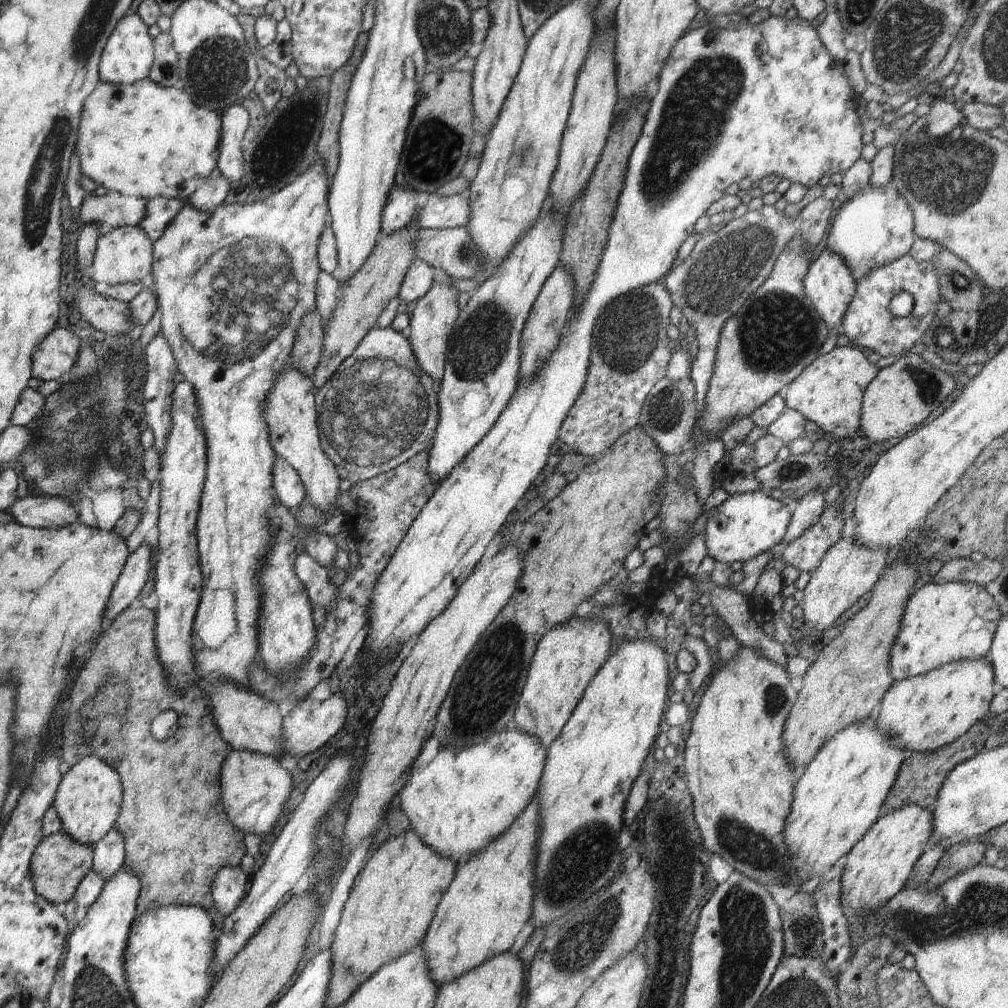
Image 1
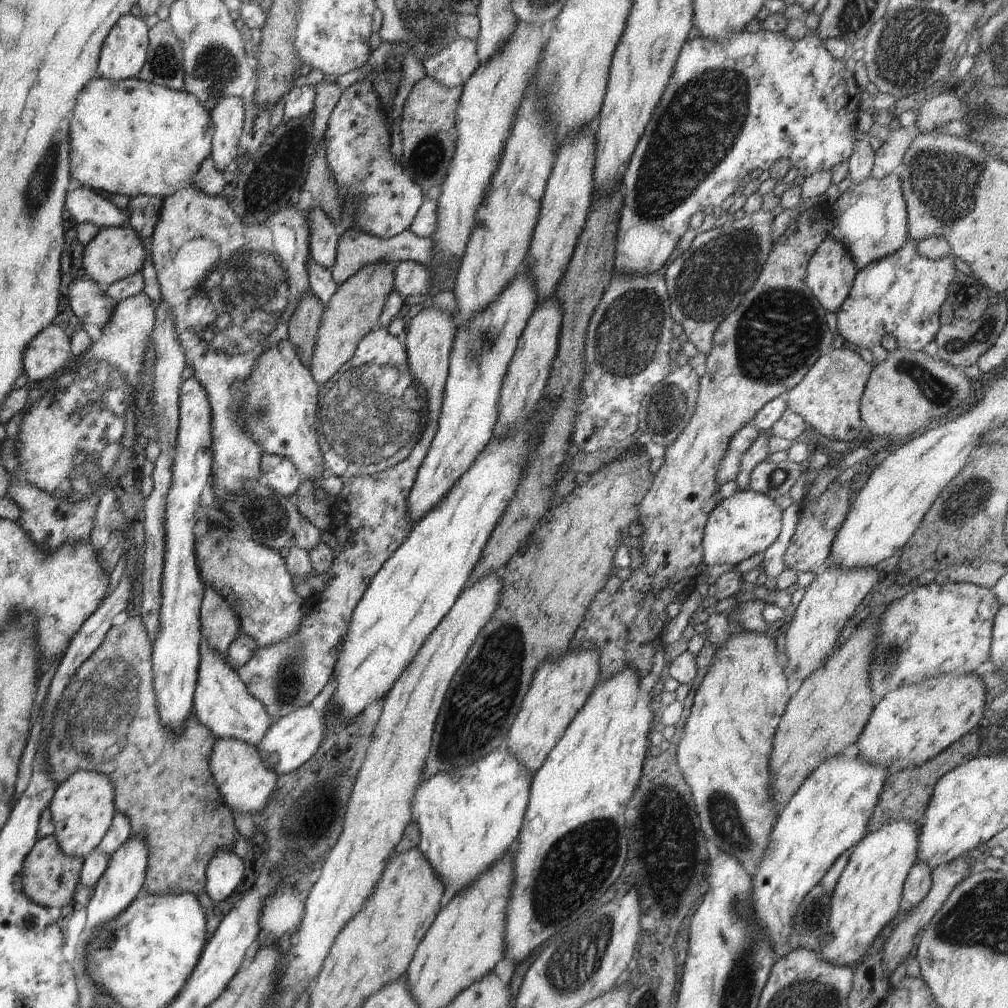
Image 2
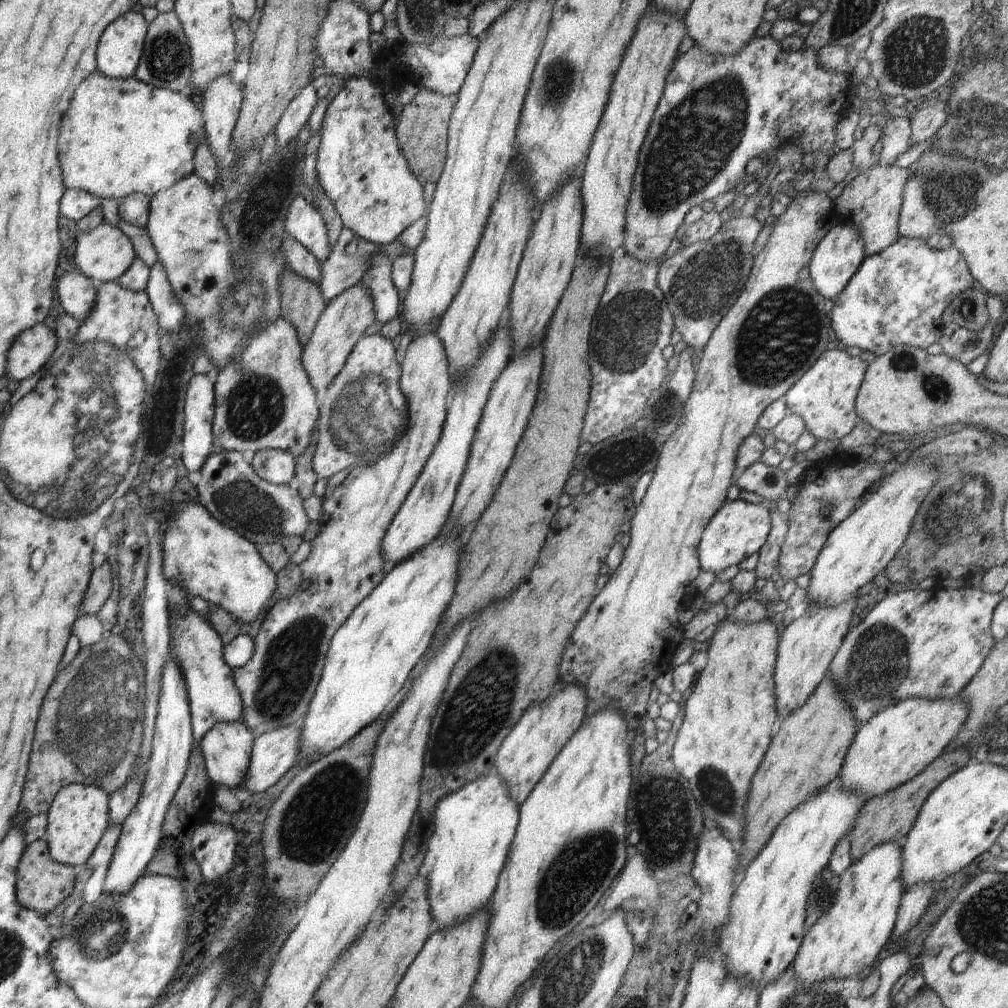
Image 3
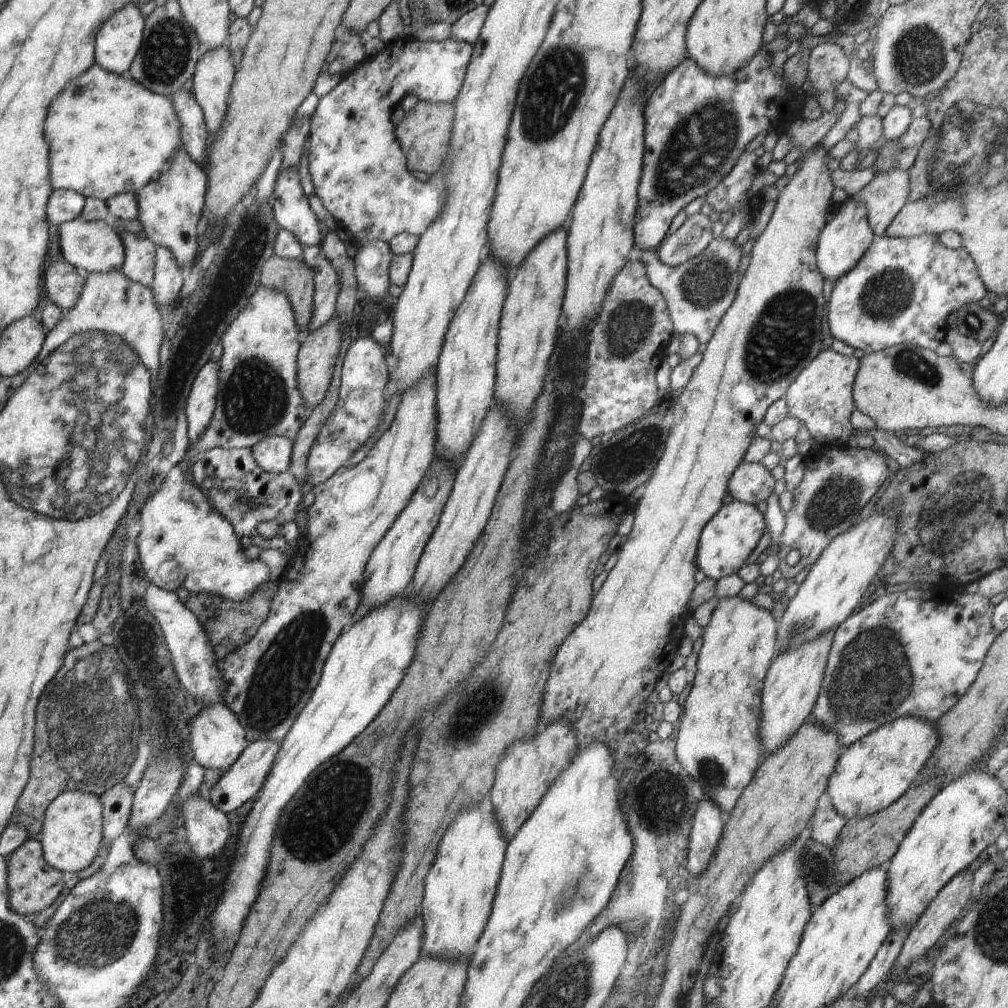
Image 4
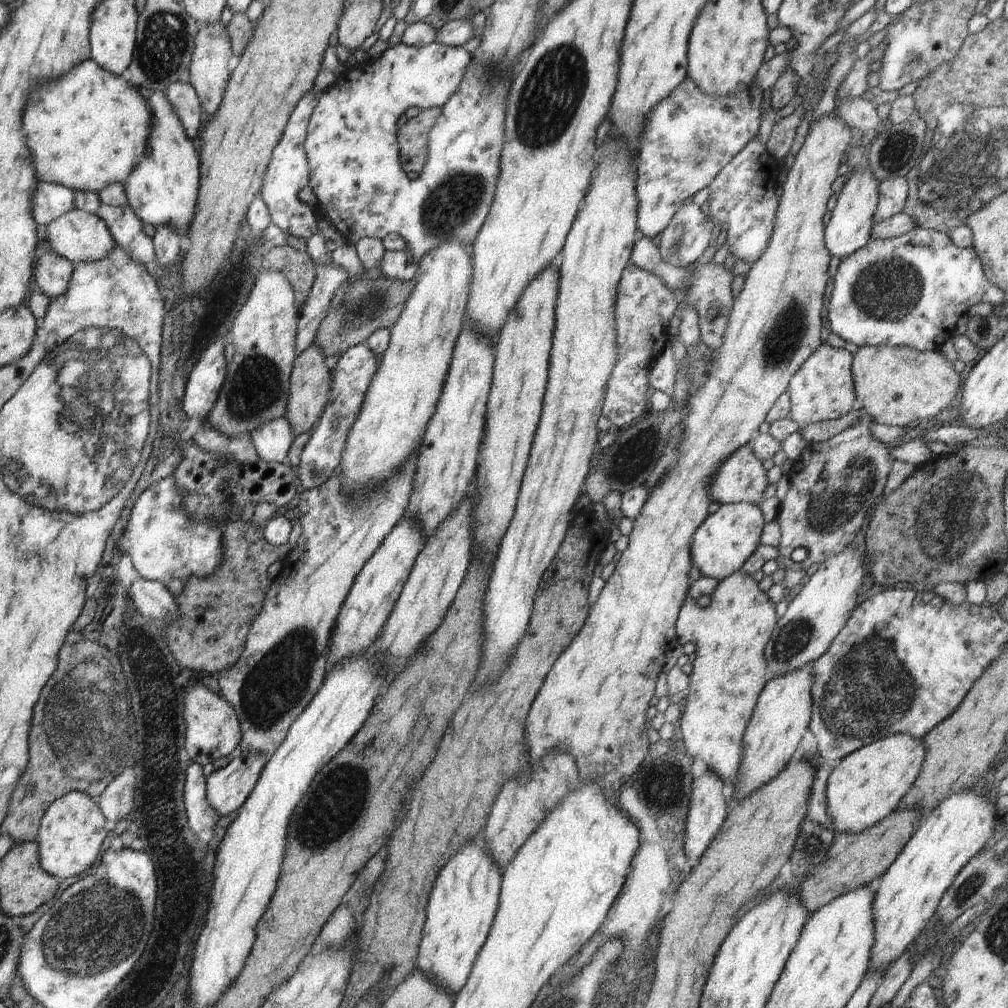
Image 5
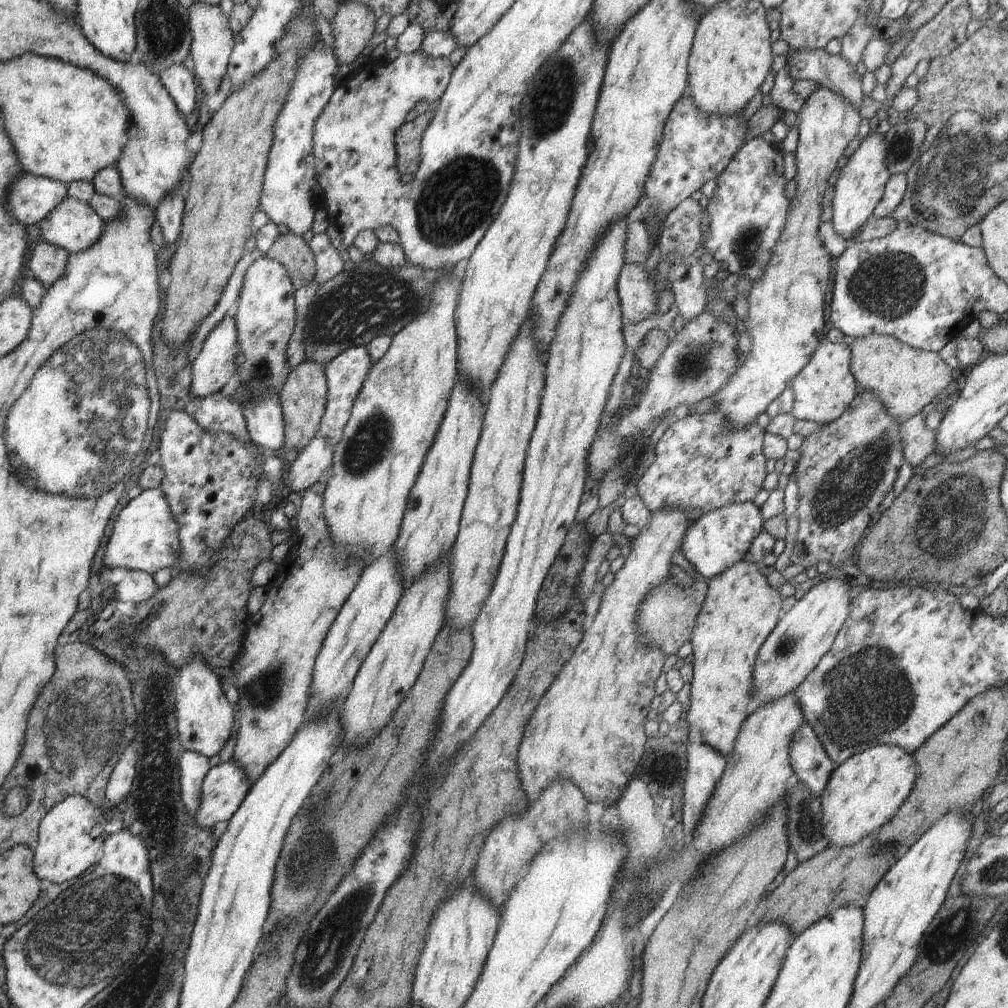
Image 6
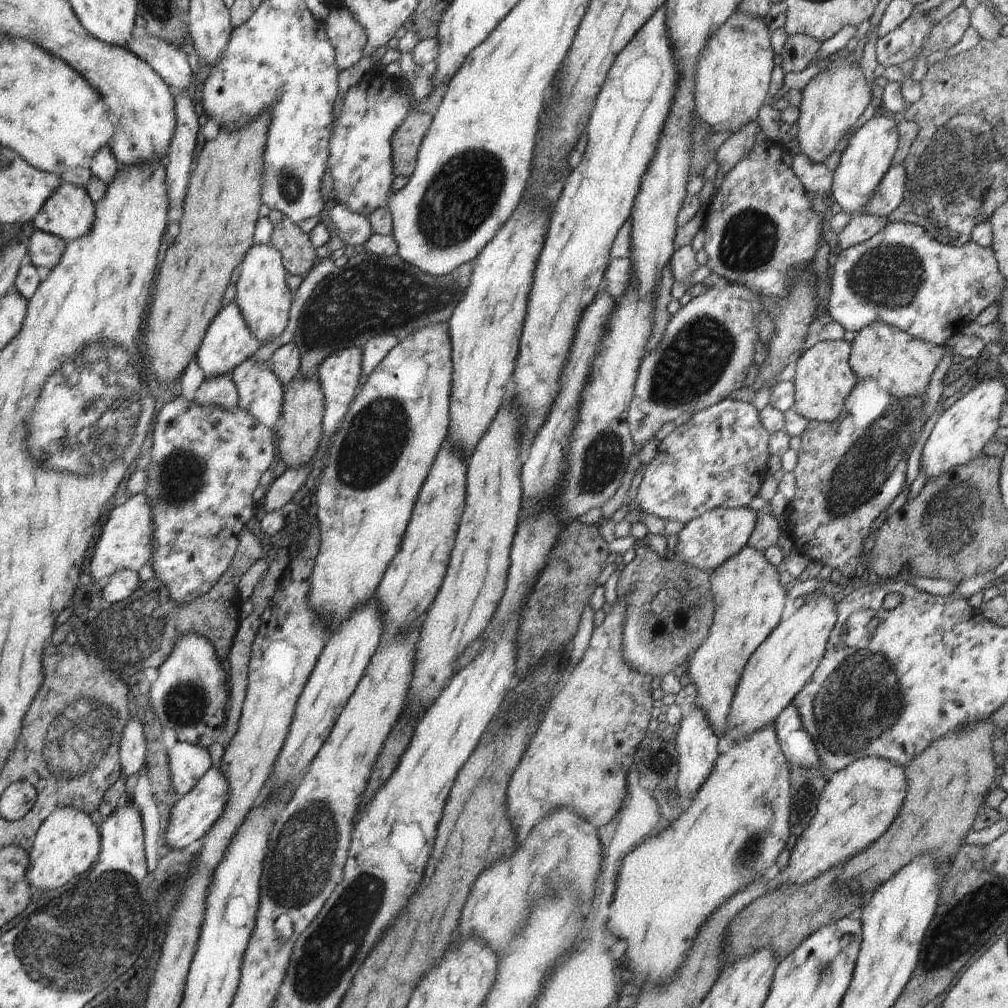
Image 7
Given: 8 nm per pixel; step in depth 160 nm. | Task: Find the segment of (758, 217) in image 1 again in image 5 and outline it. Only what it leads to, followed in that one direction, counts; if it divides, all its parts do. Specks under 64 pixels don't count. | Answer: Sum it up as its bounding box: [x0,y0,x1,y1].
[630,235,733,352]

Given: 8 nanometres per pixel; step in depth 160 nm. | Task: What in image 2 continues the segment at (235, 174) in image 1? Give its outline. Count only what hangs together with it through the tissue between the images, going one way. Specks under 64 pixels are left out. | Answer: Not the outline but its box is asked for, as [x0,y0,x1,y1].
[209,97,245,171]

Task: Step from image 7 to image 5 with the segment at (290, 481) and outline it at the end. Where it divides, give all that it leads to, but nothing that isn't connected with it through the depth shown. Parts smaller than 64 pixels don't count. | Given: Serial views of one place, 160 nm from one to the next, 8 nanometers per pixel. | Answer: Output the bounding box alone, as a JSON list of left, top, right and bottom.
[295,343,380,490]

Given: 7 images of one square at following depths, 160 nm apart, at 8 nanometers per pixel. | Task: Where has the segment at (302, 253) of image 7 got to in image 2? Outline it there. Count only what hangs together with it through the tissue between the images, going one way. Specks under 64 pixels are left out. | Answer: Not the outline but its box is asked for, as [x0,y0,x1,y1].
[287,292,323,370]

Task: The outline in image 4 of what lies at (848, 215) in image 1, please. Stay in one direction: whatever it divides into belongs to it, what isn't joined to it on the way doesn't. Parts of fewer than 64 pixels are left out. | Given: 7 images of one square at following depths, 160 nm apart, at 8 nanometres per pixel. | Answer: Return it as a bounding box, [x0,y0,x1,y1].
[850,170,909,237]

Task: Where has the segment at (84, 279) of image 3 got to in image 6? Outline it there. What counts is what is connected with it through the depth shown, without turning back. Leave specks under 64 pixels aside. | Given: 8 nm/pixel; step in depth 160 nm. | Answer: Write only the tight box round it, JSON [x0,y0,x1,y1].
[28,241,69,286]

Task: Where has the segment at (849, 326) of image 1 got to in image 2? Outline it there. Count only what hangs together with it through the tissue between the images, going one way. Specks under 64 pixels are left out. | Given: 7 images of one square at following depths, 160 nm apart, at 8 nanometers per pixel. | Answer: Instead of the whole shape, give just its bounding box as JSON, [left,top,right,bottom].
[836,240,957,362]

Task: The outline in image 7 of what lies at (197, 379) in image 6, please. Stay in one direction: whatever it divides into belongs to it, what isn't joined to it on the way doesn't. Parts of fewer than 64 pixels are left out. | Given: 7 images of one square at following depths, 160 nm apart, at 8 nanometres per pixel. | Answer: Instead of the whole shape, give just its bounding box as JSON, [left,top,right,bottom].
[194,302,263,379]

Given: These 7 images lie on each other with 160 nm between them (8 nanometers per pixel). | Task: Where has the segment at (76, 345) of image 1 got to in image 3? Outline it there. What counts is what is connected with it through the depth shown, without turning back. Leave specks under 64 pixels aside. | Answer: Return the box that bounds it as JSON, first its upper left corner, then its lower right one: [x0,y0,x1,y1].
[5,323,57,382]

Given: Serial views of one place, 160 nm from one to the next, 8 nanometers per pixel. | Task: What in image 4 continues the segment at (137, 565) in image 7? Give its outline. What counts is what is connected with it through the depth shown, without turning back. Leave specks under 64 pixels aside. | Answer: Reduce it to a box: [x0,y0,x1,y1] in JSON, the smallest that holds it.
[135,466,270,602]

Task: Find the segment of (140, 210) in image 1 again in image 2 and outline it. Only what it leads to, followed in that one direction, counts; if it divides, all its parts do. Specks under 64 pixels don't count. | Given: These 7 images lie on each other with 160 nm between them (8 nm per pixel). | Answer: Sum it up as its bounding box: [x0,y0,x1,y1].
[65,187,129,229]

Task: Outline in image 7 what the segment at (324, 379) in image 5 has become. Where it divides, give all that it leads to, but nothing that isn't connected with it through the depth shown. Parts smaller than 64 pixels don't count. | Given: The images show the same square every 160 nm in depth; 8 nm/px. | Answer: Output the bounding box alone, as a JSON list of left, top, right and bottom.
[277,378,324,469]

